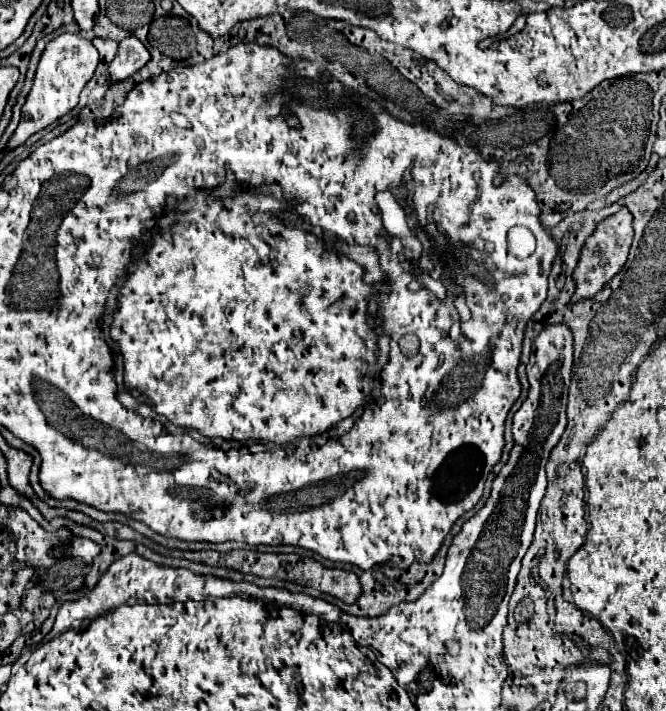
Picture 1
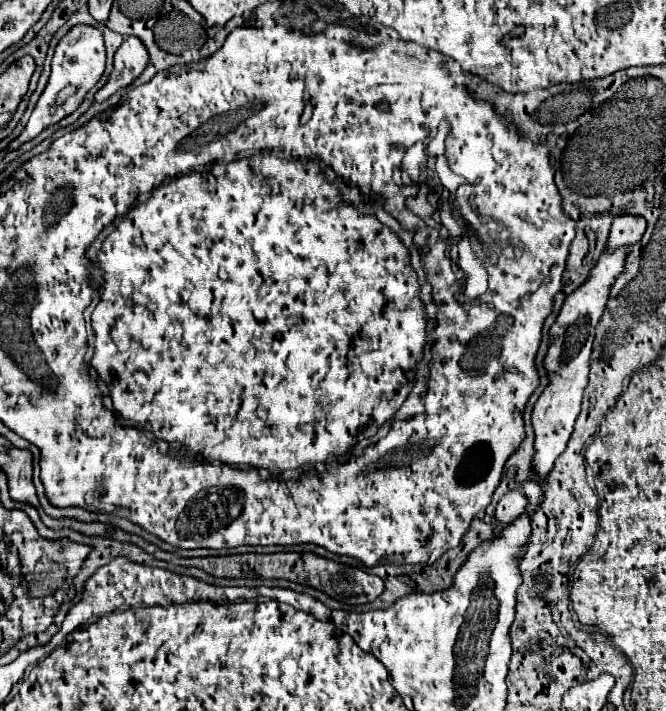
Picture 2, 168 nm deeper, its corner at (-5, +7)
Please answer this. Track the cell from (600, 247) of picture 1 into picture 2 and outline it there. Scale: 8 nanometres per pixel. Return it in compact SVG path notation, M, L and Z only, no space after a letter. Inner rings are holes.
M629 213L615 215L613 225L611 225L611 233L607 237L603 251L631 247L631 245L639 243L643 233L645 233L645 219L641 215L629 215Z

